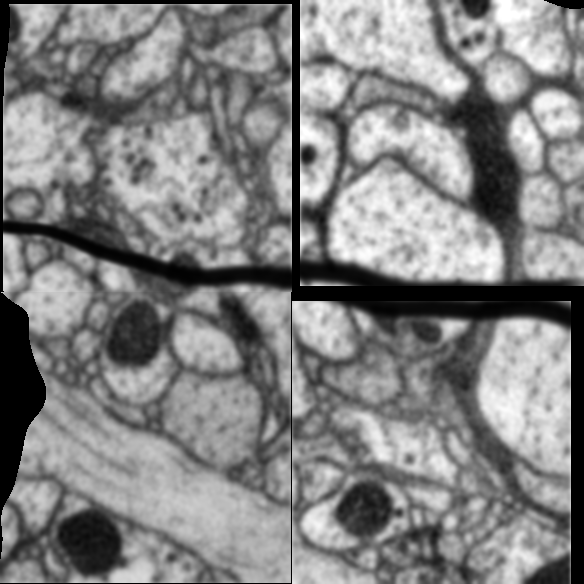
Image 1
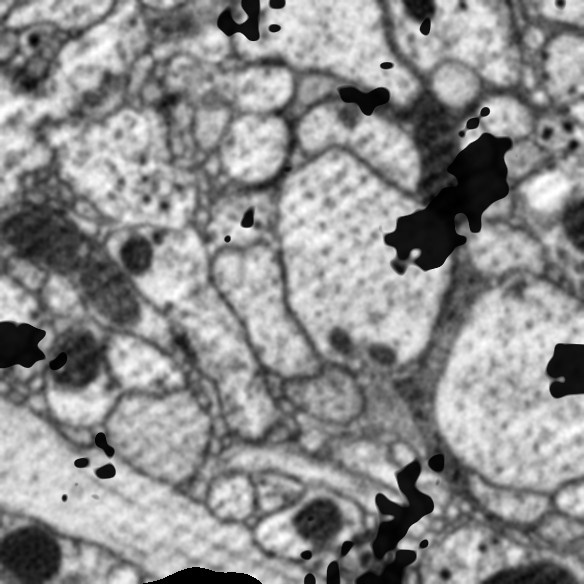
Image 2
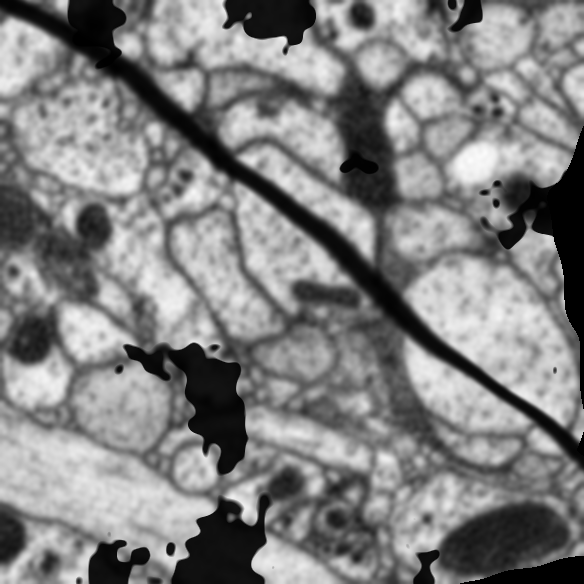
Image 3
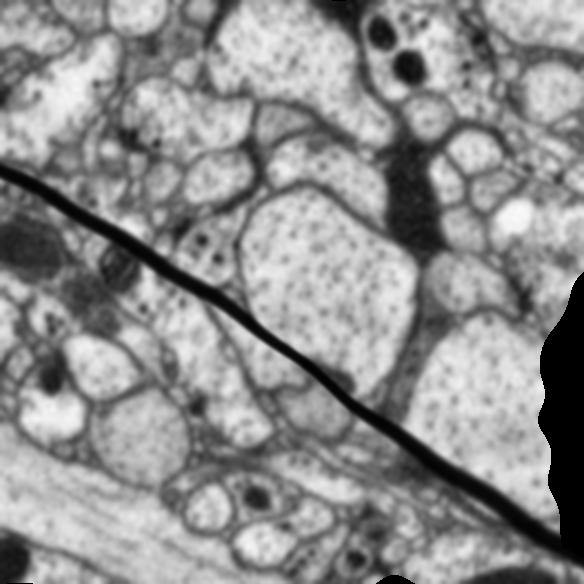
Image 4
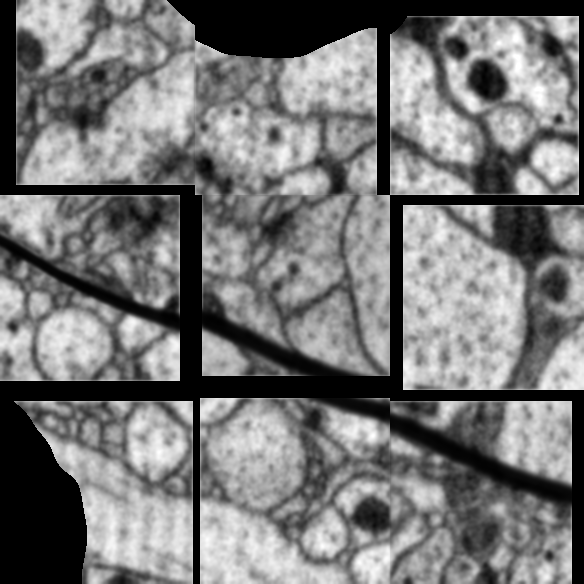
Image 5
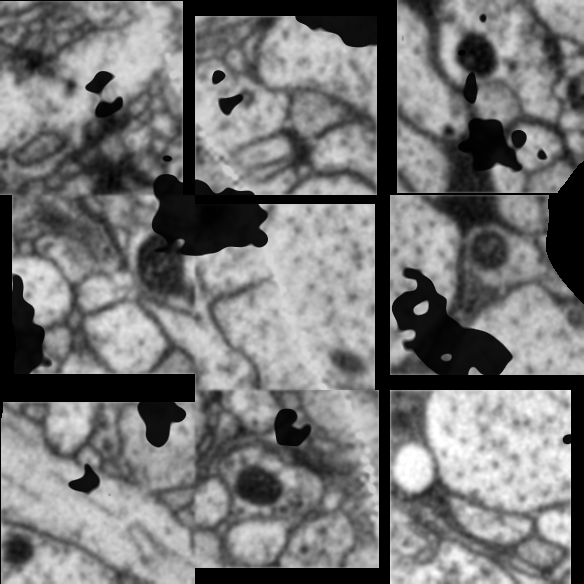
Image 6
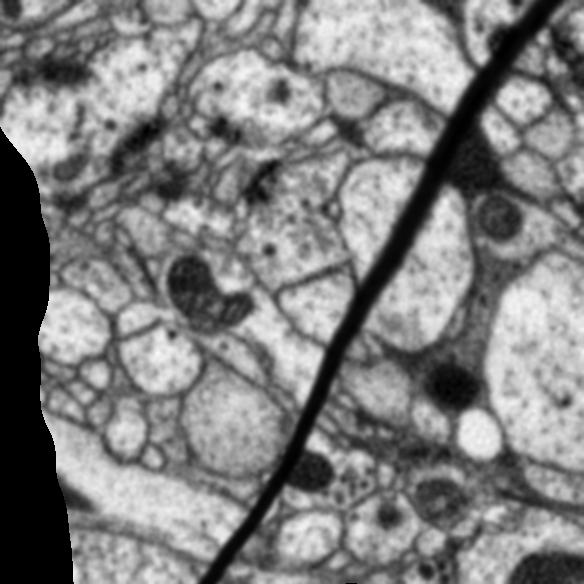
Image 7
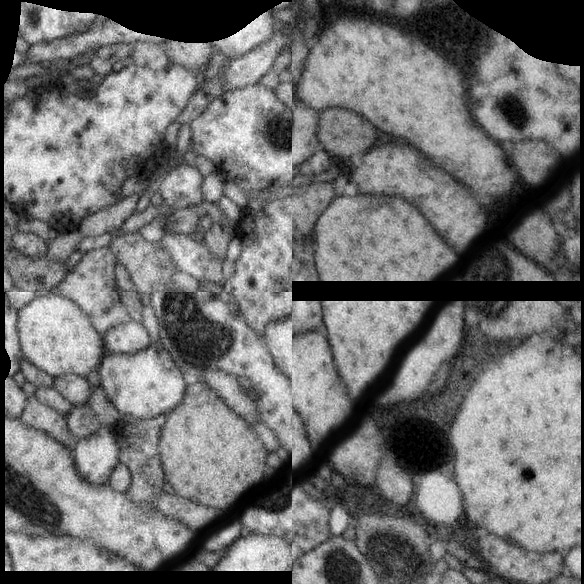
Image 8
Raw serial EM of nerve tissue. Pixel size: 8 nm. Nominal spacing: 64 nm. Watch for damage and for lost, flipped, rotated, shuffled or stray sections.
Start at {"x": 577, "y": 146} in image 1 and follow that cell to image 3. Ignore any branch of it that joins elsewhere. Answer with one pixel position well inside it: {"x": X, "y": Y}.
{"x": 441, "y": 139}

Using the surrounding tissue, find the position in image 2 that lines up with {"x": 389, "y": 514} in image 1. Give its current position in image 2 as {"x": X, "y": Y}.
{"x": 342, "y": 523}

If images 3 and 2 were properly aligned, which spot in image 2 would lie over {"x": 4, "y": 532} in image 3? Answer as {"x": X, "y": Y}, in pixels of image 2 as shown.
{"x": 39, "y": 549}

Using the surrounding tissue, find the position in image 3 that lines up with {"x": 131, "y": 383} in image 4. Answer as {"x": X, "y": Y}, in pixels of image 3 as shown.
{"x": 114, "y": 345}

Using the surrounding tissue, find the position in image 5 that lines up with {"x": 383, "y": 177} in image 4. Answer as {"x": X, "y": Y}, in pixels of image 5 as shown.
{"x": 466, "y": 188}

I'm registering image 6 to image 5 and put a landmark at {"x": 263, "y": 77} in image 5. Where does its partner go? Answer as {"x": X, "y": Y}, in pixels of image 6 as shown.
{"x": 239, "y": 42}

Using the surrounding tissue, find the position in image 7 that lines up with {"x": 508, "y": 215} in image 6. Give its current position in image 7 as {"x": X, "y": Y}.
{"x": 510, "y": 179}

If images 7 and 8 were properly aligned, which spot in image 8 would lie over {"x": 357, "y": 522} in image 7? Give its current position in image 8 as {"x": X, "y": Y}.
{"x": 307, "y": 571}

